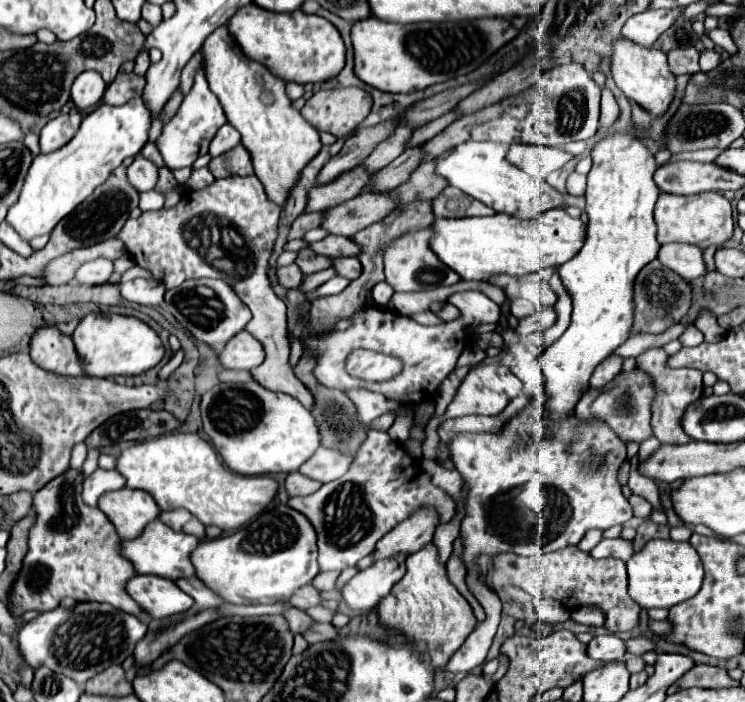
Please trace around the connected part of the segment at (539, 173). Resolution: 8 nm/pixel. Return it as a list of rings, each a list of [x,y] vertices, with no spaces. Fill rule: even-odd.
[[[513,143],[507,151],[507,161],[517,165],[531,177],[545,179],[549,173],[561,169],[573,155],[561,151],[559,147],[539,147],[539,145],[521,145]]]

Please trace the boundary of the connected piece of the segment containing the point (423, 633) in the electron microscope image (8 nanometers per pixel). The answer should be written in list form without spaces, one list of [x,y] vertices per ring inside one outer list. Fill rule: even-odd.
[[[433,543],[407,557],[405,577],[391,589],[385,599],[379,601],[377,617],[383,627],[403,633],[407,639],[423,641],[427,645],[427,655],[433,669],[445,669],[451,655],[463,645],[463,641],[477,625],[471,605],[451,585],[447,571],[439,565],[437,547]]]

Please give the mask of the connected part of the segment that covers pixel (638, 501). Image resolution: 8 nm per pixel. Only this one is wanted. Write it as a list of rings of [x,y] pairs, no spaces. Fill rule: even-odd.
[[[634,495],[628,500],[632,506],[633,515],[635,517],[649,517],[649,513],[651,513],[651,505],[649,505],[644,498]]]

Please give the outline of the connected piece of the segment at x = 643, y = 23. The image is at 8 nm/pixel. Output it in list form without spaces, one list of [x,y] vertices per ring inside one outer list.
[[[657,9],[657,11],[645,11],[635,17],[631,17],[625,27],[623,27],[623,37],[633,41],[635,45],[651,47],[657,37],[671,27],[675,17],[679,17],[681,11],[667,11],[667,9]]]

